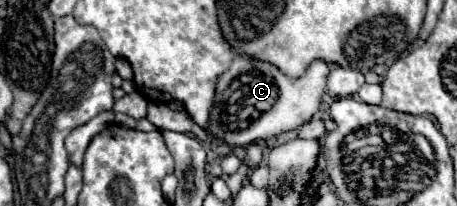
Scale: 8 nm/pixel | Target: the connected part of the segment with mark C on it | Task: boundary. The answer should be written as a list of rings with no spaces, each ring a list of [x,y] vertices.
[[[236,57],[230,69],[224,71],[216,81],[214,105],[210,109],[206,131],[232,149],[294,131],[308,123],[320,109],[328,73],[330,69],[326,63],[314,61],[300,79],[292,81],[270,63],[262,63],[250,57]]]

